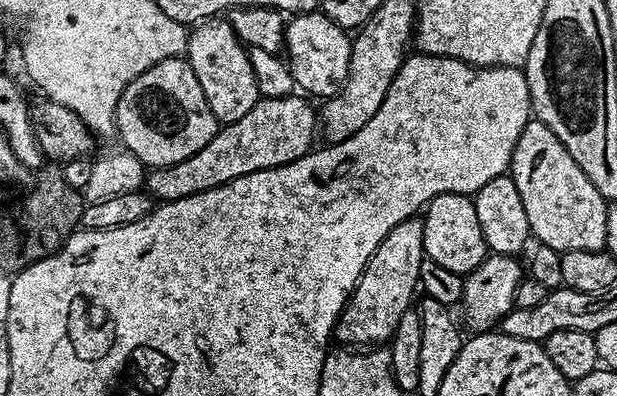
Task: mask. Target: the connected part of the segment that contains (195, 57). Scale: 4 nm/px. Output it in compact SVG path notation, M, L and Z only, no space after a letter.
M214 18L192 29L188 35L186 58L193 68L210 110L222 125L235 123L259 101L259 85L250 53L232 30L230 21Z

